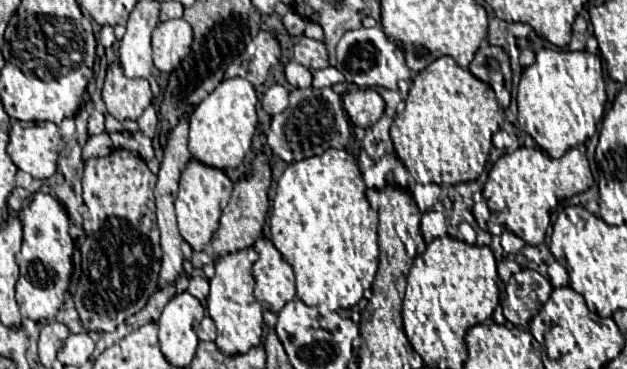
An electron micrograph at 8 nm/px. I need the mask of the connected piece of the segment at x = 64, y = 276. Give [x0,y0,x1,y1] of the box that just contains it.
[17,192,73,322]

